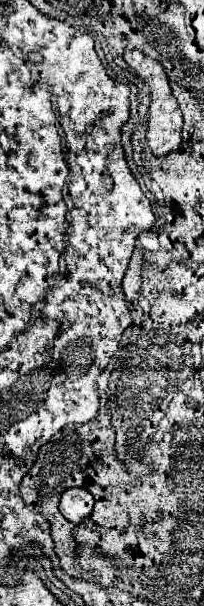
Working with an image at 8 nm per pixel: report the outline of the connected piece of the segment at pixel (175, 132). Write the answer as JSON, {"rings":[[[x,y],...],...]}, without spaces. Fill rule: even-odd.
{"rings":[[[128,50],[124,54],[124,60],[128,62],[130,68],[136,70],[136,74],[150,86],[150,116],[148,116],[148,134],[146,134],[146,140],[148,140],[148,146],[152,150],[154,156],[162,158],[166,154],[170,154],[172,150],[178,150],[180,146],[180,138],[182,138],[182,112],[178,108],[178,102],[176,98],[172,96],[172,90],[170,90],[169,80],[164,70],[164,67],[160,62],[154,62],[152,58],[140,54],[138,50]]]}

